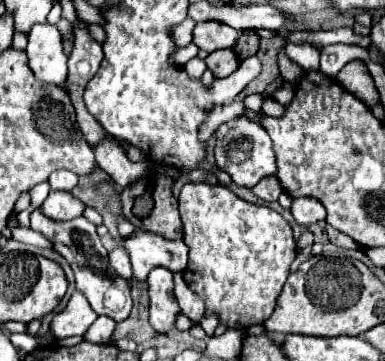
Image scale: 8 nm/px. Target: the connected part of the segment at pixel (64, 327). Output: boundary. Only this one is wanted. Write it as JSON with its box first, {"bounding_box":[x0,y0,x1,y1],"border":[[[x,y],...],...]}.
{"bounding_box":[50,290,98,338],"border":[[[78,290],[68,300],[68,306],[54,316],[50,330],[56,338],[66,336],[82,336],[92,322],[98,318],[98,314],[92,310],[90,302],[84,298],[84,294],[78,294]]]}

